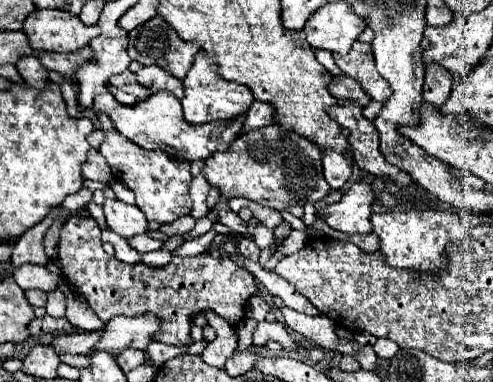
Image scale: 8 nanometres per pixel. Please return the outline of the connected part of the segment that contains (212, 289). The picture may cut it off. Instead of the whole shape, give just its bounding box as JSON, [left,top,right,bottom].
[57,215,257,345]

